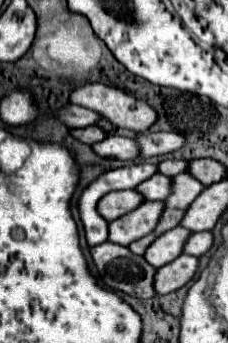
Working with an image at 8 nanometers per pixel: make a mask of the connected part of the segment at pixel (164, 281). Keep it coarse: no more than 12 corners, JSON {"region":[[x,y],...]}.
{"region":[[179,255],[157,269],[157,295],[183,287],[195,275],[197,257]]}

